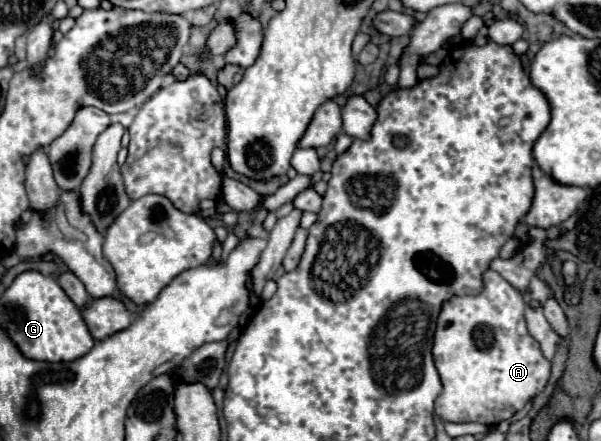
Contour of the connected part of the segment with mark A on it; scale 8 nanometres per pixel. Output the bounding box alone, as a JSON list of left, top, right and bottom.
[434,269,550,425]

